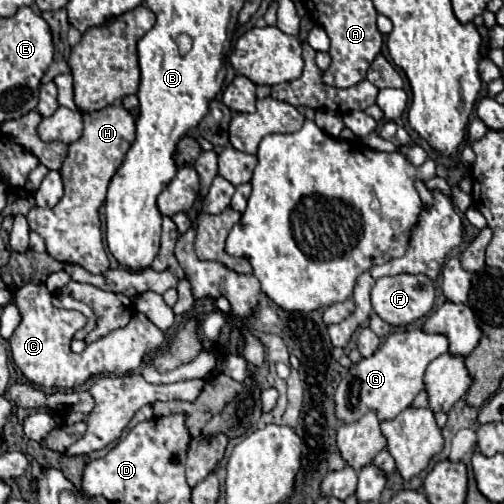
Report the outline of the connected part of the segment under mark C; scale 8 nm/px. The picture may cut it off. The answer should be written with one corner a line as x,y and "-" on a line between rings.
28,283
20,287
14,295
16,305
22,313
22,323
10,337
12,361
32,383
38,383
42,387
74,389
96,373
124,375
126,371
138,369
143,357
164,341
162,331
154,323
150,323
144,313
136,313
130,325
126,325
124,329
116,329
114,333
108,333
106,337
90,343
90,347
86,347
82,353
72,353
70,341
74,333
86,325
86,317
78,311
54,307
53,294
46,289
44,283

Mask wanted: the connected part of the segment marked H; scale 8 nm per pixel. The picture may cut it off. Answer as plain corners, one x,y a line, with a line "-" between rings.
112,103
100,111
84,113
84,133
78,141
68,145
66,159
62,161
64,197
52,209
32,209
26,219
30,229
40,233
46,241
46,251
62,261
82,265
90,273
104,273
110,265
100,231
100,205
106,199
106,189
114,173
122,167
130,145
134,143
134,125
138,115
122,107
122,103

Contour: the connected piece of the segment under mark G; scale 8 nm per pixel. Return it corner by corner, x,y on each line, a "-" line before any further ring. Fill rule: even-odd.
422,327
390,333
372,357
363,358
356,363
356,367
352,365
346,377
340,381
334,393
336,417
350,423
362,417
366,409
374,409
382,421
394,419
402,409
412,405
414,397
424,389
424,373
428,365
446,351
448,339
440,333
428,333

